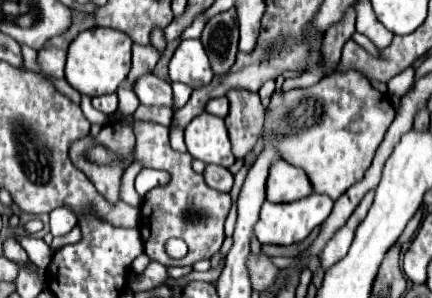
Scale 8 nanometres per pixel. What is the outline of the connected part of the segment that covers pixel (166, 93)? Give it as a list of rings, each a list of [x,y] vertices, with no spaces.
[[[144,74],[140,76],[134,86],[134,94],[144,106],[170,106],[172,108],[172,88],[170,82],[154,76],[154,74]]]

